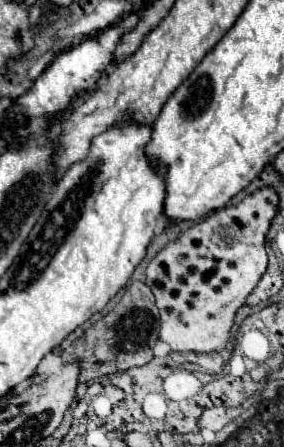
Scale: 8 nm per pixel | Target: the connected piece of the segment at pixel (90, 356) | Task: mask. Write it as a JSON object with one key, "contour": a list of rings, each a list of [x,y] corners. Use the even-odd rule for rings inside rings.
{"contour":[[[130,282],[122,300],[102,318],[84,326],[78,336],[62,342],[64,364],[82,362],[78,382],[90,382],[94,378],[126,372],[136,366],[144,366],[152,360],[152,348],[158,342],[160,316],[154,304],[154,294],[144,282]]]}

